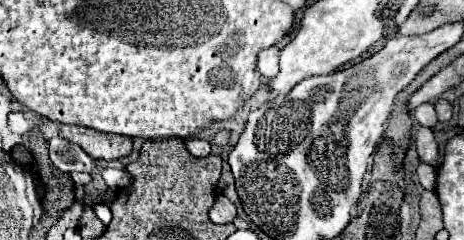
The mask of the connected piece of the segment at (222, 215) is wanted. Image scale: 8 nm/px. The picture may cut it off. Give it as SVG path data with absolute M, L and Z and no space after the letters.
M219 194L219 196L215 198L215 204L213 204L211 210L209 210L211 222L215 222L215 224L227 224L227 222L233 222L235 216L237 216L235 204L233 204L227 196Z

